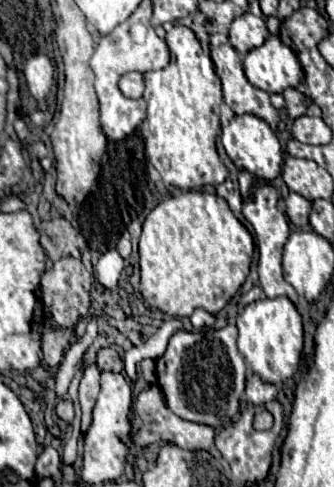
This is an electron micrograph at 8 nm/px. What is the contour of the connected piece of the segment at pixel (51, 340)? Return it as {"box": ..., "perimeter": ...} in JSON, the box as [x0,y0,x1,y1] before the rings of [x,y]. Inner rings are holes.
{"box":[42,323,74,367],"perimeter":[[[48,323],[44,325],[44,335],[42,335],[42,353],[44,353],[44,363],[48,367],[58,367],[64,355],[64,349],[70,345],[74,339],[74,331],[56,331]]]}

